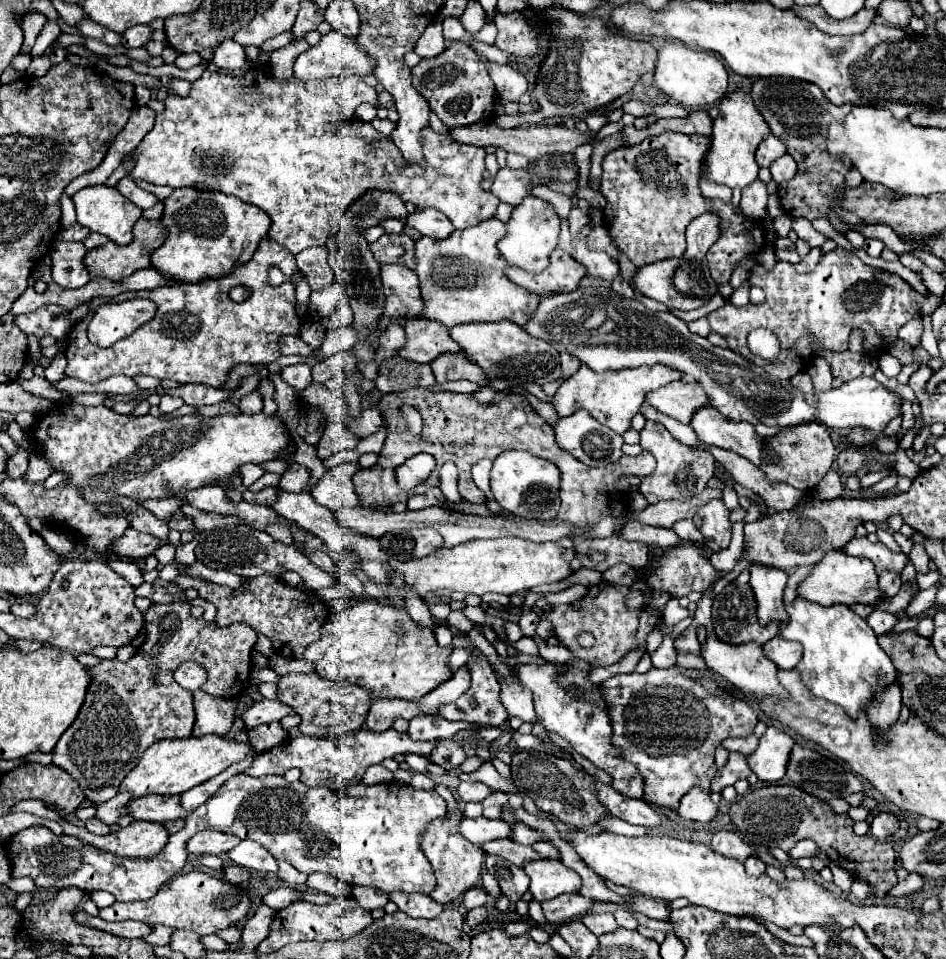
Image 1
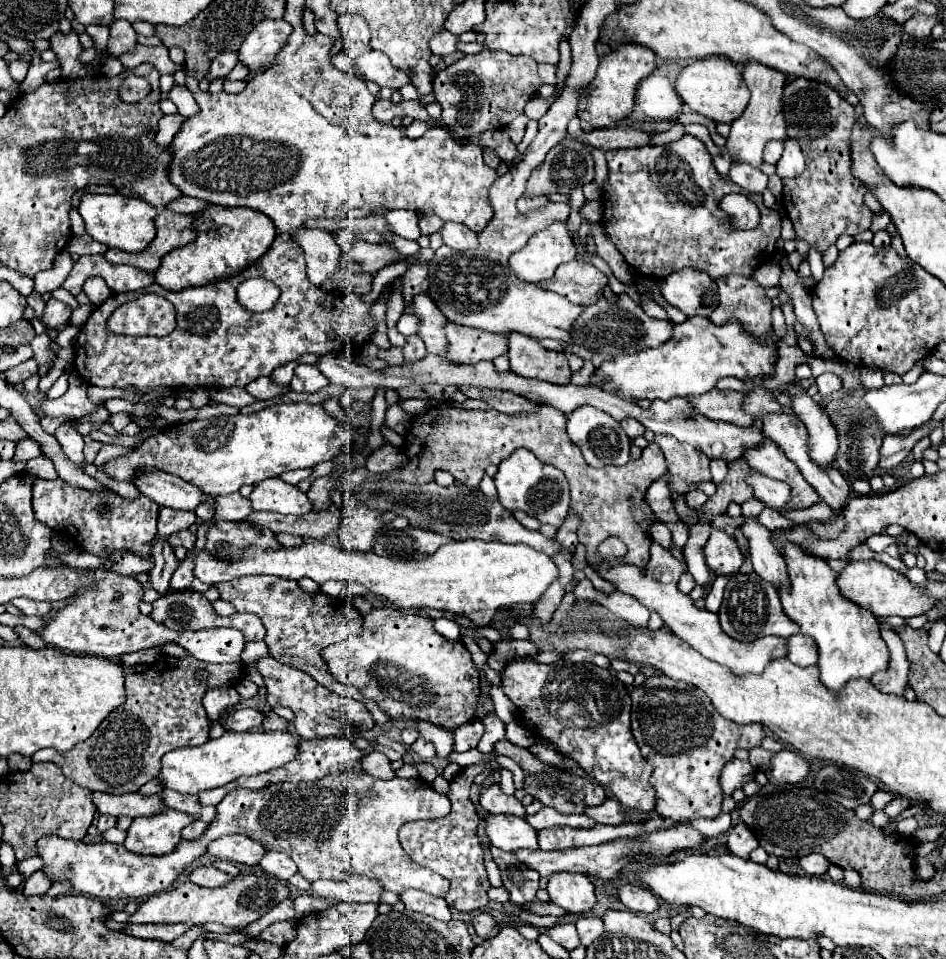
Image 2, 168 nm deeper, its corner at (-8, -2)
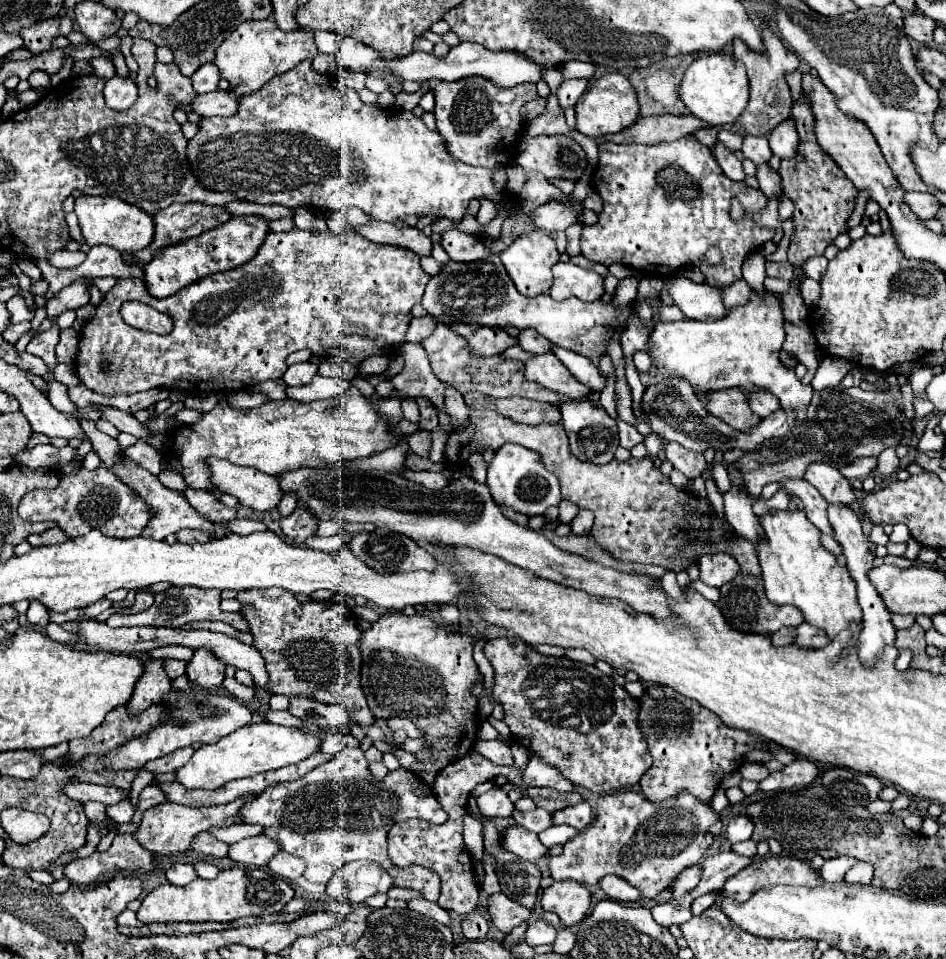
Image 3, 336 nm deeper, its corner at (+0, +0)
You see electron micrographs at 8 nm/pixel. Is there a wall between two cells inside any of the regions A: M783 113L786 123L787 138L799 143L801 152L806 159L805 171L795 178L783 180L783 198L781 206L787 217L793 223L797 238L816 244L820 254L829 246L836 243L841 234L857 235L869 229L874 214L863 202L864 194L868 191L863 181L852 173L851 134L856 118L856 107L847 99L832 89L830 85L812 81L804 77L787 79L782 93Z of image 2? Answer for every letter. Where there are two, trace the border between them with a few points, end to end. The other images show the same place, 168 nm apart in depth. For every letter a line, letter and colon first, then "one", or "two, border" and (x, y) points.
A: one

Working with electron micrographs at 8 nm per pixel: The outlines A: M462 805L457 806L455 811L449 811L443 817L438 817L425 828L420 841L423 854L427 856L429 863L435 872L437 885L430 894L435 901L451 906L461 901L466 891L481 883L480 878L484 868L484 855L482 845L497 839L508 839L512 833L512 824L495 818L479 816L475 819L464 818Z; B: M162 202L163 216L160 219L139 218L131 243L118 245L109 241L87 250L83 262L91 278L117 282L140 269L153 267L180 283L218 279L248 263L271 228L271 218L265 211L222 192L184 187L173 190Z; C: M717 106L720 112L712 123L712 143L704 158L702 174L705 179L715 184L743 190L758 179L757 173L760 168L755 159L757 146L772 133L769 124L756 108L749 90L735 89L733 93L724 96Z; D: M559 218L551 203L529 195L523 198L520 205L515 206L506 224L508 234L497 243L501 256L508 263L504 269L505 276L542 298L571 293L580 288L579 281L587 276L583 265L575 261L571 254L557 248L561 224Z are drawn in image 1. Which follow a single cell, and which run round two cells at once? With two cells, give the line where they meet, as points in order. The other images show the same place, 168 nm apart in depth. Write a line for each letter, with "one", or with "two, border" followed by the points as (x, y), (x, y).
A: two, border (464, 818), (459, 823), (458, 830), (460, 834), (471, 843), (481, 846)
B: two, border (161, 218), (160, 220), (166, 228), (167, 236), (150, 255), (150, 264), (152, 266)
C: one
D: two, border (556, 247), (550, 254), (546, 267), (539, 272), (533, 273), (518, 266), (508, 266)

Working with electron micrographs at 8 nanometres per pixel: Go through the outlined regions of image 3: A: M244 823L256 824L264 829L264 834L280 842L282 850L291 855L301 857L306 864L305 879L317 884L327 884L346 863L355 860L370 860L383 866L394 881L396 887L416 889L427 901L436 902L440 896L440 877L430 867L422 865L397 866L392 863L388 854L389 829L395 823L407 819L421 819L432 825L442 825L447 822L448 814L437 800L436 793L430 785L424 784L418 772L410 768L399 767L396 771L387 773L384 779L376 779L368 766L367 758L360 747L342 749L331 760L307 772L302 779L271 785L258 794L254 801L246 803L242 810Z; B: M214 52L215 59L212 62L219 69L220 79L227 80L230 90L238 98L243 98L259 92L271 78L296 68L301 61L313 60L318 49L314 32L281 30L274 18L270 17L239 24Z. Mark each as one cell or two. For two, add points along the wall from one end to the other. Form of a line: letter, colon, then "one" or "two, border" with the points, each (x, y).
A: one
B: one

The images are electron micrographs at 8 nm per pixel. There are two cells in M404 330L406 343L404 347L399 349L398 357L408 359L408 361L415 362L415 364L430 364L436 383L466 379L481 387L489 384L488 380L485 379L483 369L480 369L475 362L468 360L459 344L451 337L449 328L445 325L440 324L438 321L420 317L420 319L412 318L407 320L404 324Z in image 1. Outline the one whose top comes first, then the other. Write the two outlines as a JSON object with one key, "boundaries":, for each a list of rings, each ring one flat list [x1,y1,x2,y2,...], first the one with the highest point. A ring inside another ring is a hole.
{"boundaries":[[[409,319,404,324,406,343,398,357,415,364,430,364,446,354,462,354,462,349,450,335,449,328,438,321]],[[463,353,441,355,430,363,430,367,433,370,435,382,438,384,461,379,466,379,481,387,489,384,485,379,483,369,480,369,475,362,468,360]]]}

